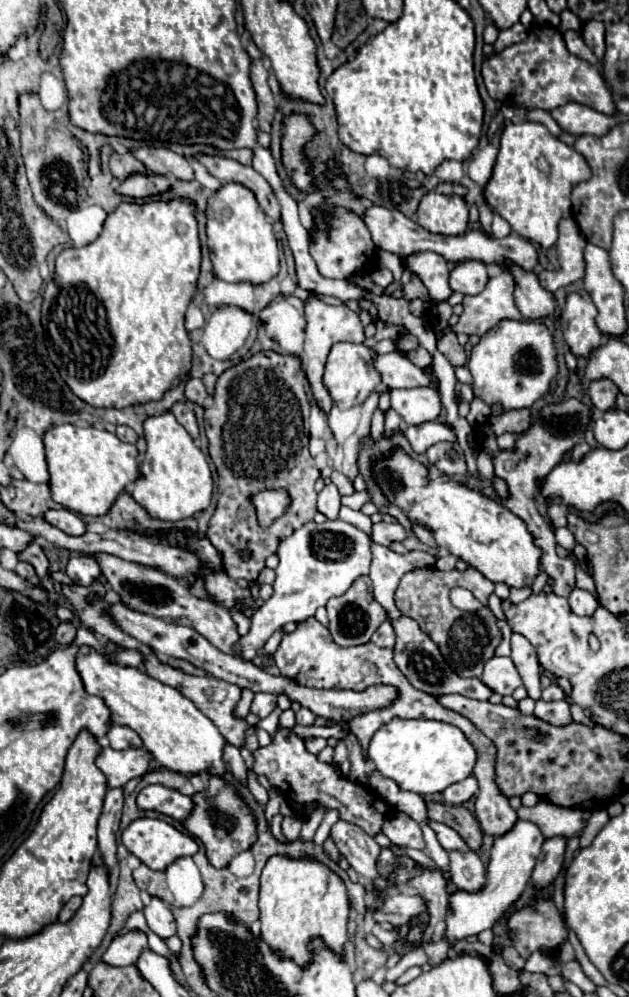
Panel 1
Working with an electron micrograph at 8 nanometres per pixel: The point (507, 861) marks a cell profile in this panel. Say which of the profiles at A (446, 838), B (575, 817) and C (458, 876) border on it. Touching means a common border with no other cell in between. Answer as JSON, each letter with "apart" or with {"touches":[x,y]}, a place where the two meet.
{"A":"apart","B":{"touches":[536,824]},"C":{"touches":[480,889]}}

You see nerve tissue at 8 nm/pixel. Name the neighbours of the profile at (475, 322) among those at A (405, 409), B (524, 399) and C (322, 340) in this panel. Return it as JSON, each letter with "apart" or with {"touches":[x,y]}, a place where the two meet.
{"A":"apart","B":{"touches":[499,321]},"C":"apart"}

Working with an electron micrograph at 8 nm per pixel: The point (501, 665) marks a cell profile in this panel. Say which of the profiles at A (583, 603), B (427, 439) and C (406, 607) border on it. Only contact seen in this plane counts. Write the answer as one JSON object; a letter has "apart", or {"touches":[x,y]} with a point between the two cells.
{"A":"apart","B":"apart","C":{"touches":[483,664]}}

